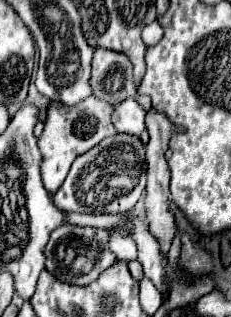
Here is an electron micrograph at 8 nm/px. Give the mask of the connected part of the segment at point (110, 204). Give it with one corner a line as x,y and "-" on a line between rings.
117,133
73,161
67,179
53,195
53,201
63,213
127,213
143,195
145,183
147,163
143,141
135,135

